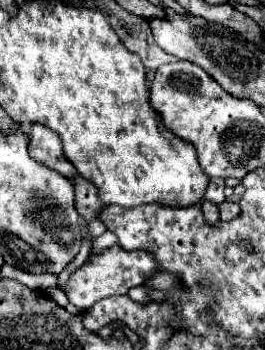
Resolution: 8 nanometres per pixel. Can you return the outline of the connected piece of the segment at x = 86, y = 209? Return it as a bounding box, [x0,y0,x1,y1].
[71,175,103,221]

